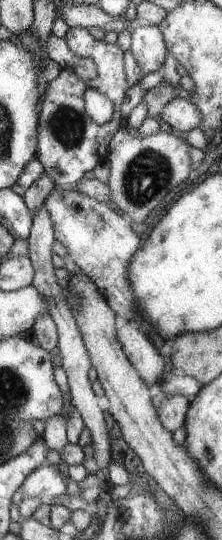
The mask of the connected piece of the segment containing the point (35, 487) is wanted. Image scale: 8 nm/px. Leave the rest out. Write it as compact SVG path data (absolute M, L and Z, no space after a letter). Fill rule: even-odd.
M45 462L38 470L35 470L21 486L23 498L39 498L44 503L49 503L66 492L64 476L56 470L56 467Z

